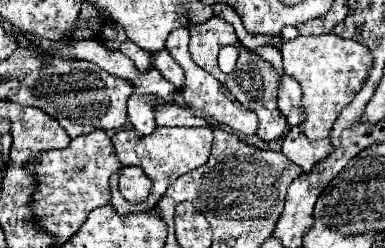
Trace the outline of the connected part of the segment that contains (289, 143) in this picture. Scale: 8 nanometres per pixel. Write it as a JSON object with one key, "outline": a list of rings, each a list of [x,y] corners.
{"outline":[[[293,126],[283,140],[283,148],[281,152],[297,166],[303,168],[303,172],[309,172],[317,162],[325,160],[325,156],[329,156],[329,152],[333,152],[333,144],[329,138],[323,140],[307,140],[307,136],[303,134],[301,128]]]}

